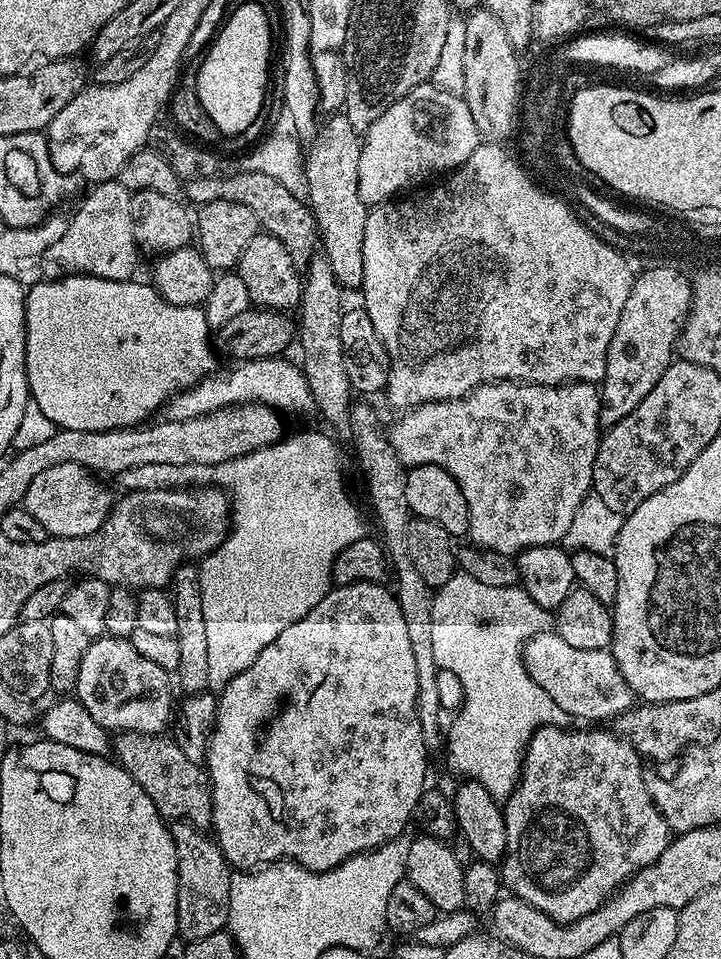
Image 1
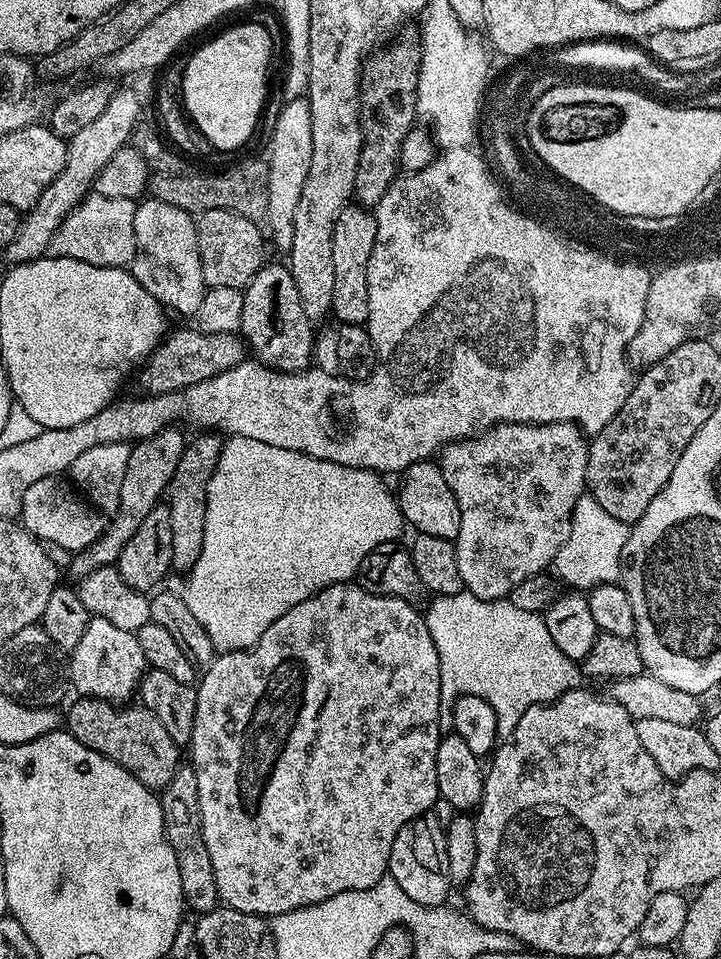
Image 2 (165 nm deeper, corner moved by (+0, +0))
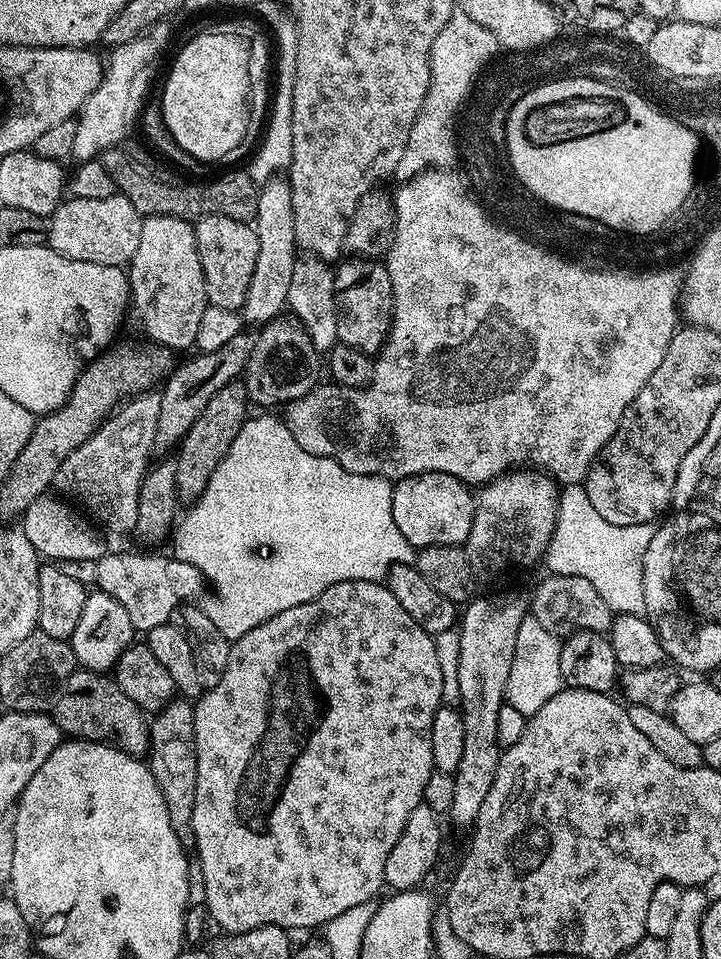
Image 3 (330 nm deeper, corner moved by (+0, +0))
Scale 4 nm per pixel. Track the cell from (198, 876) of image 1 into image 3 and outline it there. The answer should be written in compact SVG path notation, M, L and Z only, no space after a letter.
M173 698L161 712L151 717L150 742L146 763L162 790L166 810L174 830L183 833L191 829L194 814L194 794L198 790L198 758L196 757L196 739L194 738L194 707L187 699Z

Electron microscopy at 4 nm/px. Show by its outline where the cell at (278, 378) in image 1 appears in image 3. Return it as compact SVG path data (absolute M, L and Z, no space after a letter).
M425 172L418 174L411 180L403 181L399 185L400 189L397 190L396 194L394 193L395 228L392 232L392 242L386 253L386 267L392 283L392 325L388 331L388 338L384 341L383 348L375 353L372 365L372 381L365 384L363 388L341 388L336 386L332 387L332 389L317 386L311 388L302 398L293 400L286 408L286 412L288 412L286 423L290 434L294 434L294 442L298 442L298 446L302 446L302 450L306 450L310 454L329 456L331 460L338 462L338 466L342 466L348 472L366 474L367 476L382 476L385 480L393 482L400 480L404 476L413 476L423 472L445 472L451 476L456 476L469 486L483 486L495 480L496 477L504 475L509 470L520 470L527 466L529 469L548 473L560 486L583 484L584 479L588 476L588 468L594 462L594 458L600 453L602 446L606 446L606 442L610 442L614 430L618 430L622 414L630 406L630 402L634 402L634 398L638 398L638 390L642 390L642 386L646 386L647 380L650 379L650 374L654 374L654 370L658 370L658 365L662 363L662 358L666 358L670 338L675 334L678 327L676 316L678 320L678 305L682 295L681 273L644 272L641 276L631 276L633 273L628 270L597 270L595 267L585 266L583 263L573 262L565 257L555 260L554 255L547 255L546 252L536 252L536 248L528 248L528 244L516 240L516 236L508 236L508 232L499 232L497 228L492 228L492 224L487 224L484 221L484 216L480 216L480 212L476 212L476 208L472 208L472 204L468 204L468 200L464 200L464 195L460 192L460 184L456 184L456 180L419 180L419 178L426 178Z

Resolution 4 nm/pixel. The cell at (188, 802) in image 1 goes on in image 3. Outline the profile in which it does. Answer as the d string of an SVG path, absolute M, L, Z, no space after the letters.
M77 670L56 693L50 715L60 727L61 733L72 738L95 740L122 750L137 758L147 757L150 742L150 720L146 713L116 684L111 675L87 670Z

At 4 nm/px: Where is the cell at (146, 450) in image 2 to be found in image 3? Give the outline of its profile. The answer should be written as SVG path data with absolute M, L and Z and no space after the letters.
M241 330L237 336L230 338L226 346L209 352L197 351L196 356L184 360L180 365L173 367L163 381L160 393L160 409L158 410L158 428L154 430L152 451L156 454L166 454L180 443L187 431L194 425L206 406L206 402L218 393L228 383L239 381L244 375L244 368L248 364L248 340L244 340L245 331Z

